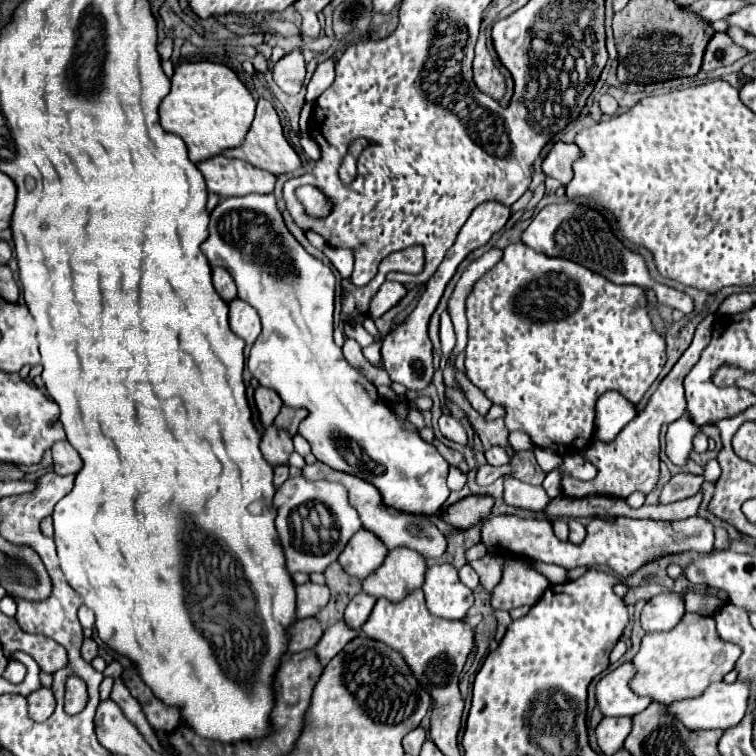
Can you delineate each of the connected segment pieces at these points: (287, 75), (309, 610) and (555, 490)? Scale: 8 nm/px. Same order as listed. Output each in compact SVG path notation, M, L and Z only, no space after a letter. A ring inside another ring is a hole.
M294 50L286 54L276 66L274 66L274 82L286 92L286 94L298 94L302 88L306 76L306 62L300 54L300 50Z
M306 582L302 586L296 586L296 612L298 618L316 616L330 600L328 586L318 586L314 582Z
M552 470L552 472L548 472L548 476L546 476L544 484L542 484L550 498L560 496L560 476L562 476L562 472L560 472L560 470Z

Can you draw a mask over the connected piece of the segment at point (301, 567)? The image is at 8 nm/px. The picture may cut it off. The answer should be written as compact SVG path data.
M304 476L288 478L276 492L274 504L278 510L276 530L286 554L286 566L294 572L324 572L348 544L348 540L362 528L356 508L348 502L348 492L338 482L306 480Z

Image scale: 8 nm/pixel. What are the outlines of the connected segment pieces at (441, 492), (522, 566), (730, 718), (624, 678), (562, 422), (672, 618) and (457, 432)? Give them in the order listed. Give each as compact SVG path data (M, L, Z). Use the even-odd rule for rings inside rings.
M246 194L246 196L232 196L220 200L218 206L210 212L208 230L210 236L202 242L202 252L206 254L210 266L224 266L232 274L238 286L238 298L252 304L262 320L262 332L256 338L248 356L248 370L262 386L276 390L286 406L308 410L308 416L298 426L298 434L302 434L310 442L316 460L328 464L334 470L360 476L362 480L370 482L380 490L384 504L400 512L434 516L436 510L440 510L450 496L450 488L446 486L448 462L432 444L424 442L416 430L406 430L402 426L398 416L392 412L390 404L384 398L380 400L376 386L368 382L358 368L350 366L342 354L342 348L334 344L332 340L334 296L336 296L334 274L326 264L322 264L322 260L310 256L300 242L288 232L282 214L276 206L274 194ZM230 210L250 210L254 214L264 214L270 226L280 236L282 246L286 248L284 256L290 262L288 268L284 268L282 264L280 266L272 264L268 256L260 256L256 252L248 252L244 248L236 248L228 244L226 230L234 230L234 228L230 228L232 224L226 222L224 218L230 218L230 214L234 214Z
M508 556L502 580L492 590L492 608L512 610L518 606L534 606L546 588L548 580L536 570L528 568L526 560Z
M716 682L712 684L700 698L692 698L692 700L680 700L676 704L668 706L668 712L678 716L686 728L692 730L708 730L708 728L732 728L736 726L744 714L746 714L746 706L748 706L748 698L750 698L750 684L744 682L734 682L734 684L726 684L726 682Z
M626 662L598 682L596 700L604 716L634 716L644 708L648 708L652 698L638 696L630 688L630 680L634 676L636 676L634 664Z
M514 242L514 244L506 246L502 252L502 260L480 282L476 282L476 286L466 301L466 316L468 321L466 376L468 376L468 380L474 386L478 386L494 404L504 404L504 408L506 408L504 422L506 422L508 430L528 432L532 442L538 448L552 448L560 456L578 454L580 450L586 448L586 444L592 442L594 406L596 406L596 400L604 392L616 390L628 402L632 402L636 406L666 364L666 342L664 342L662 334L650 322L648 298L646 298L644 288L640 288L640 286L618 286L618 284L606 280L604 276L600 276L600 274L596 274L596 272L592 272L592 270L588 270L576 262L570 262L566 258L548 258L544 254L538 254L532 248L528 248L524 242Z
M662 592L650 598L642 610L642 628L646 632L672 630L684 616L684 598L678 592Z
M443 414L438 420L438 425L440 432L442 432L446 438L450 438L452 442L458 442L458 444L462 444L462 446L468 444L468 434L466 434L464 426L451 415Z

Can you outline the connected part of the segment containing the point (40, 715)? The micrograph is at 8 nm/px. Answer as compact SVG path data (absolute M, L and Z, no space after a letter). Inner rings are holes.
M42 688L28 696L30 718L36 722L44 722L46 718L50 718L54 708L56 708L56 700L54 700L54 694L50 688Z

